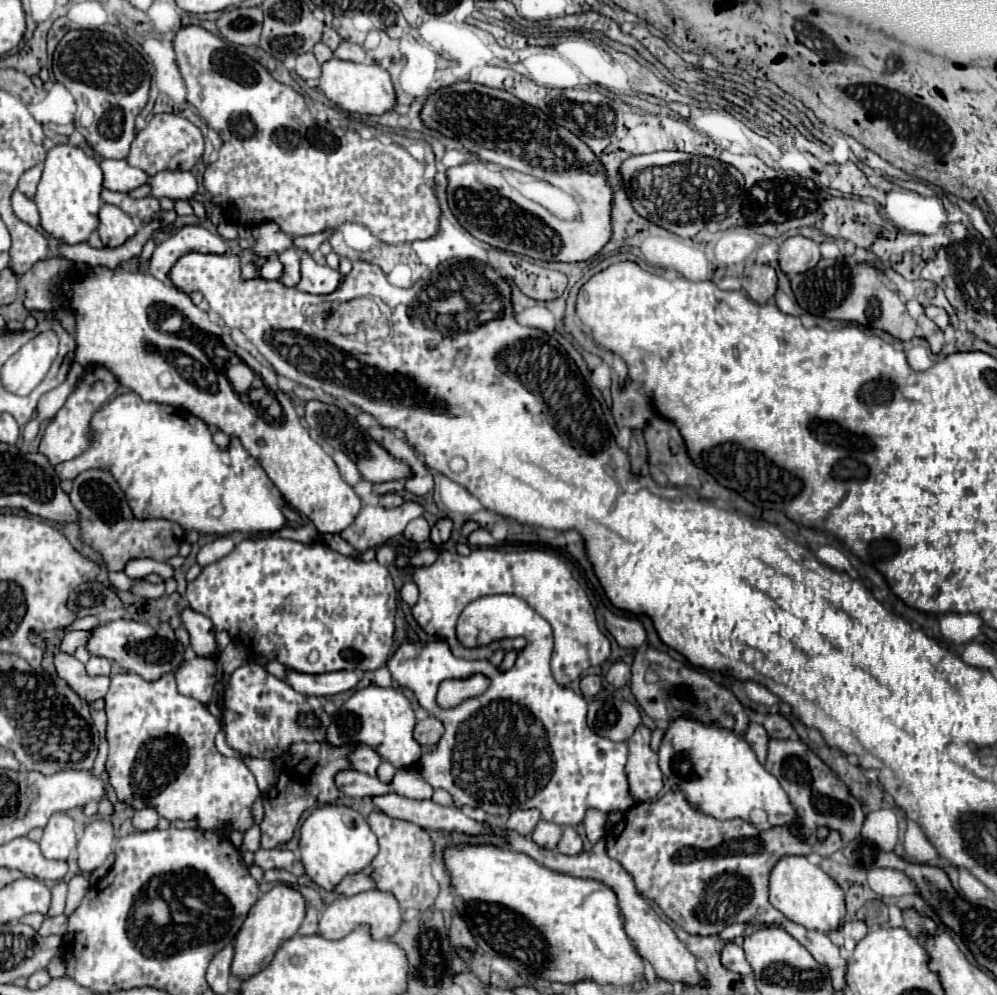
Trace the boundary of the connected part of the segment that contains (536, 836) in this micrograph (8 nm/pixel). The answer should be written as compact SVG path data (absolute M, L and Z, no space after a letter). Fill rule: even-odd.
M540 820L536 826L534 826L534 832L532 832L532 840L542 846L542 848L550 848L554 850L556 844L560 842L560 836L562 836L562 828L554 822L546 822L546 820Z

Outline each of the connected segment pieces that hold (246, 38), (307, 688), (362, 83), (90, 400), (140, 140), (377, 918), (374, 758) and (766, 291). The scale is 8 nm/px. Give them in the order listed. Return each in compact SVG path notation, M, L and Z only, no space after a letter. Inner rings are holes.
M228 8L216 20L216 26L218 32L234 44L256 46L260 40L262 18L260 8Z
M286 670L286 682L296 692L302 692L302 694L332 696L332 694L340 694L354 688L358 682L358 674L350 670L326 672L326 674L304 674L304 672Z
M332 58L326 64L322 64L322 76L318 78L316 86L330 102L336 106L348 110L348 112L358 112L358 114L384 114L394 108L396 104L396 94L394 86L390 82L390 74L382 70L376 64L366 64L366 62L346 62Z
M96 366L96 368L86 370L84 378L78 382L78 388L70 394L70 398L66 400L62 410L58 410L58 414L50 420L50 424L42 436L40 452L50 460L50 464L60 464L64 460L70 460L88 448L88 444L90 444L88 422L94 416L94 412L104 404L104 400L108 400L116 392L116 388L118 388L118 382L108 368Z
M156 114L148 126L136 134L136 140L130 146L128 164L142 168L148 176L154 176L160 170L190 170L204 152L202 132L178 114Z
M366 890L366 892L354 894L354 896L338 896L320 916L320 936L328 938L328 940L340 940L362 924L368 924L372 928L374 940L386 940L386 938L394 936L394 932L402 924L402 910L400 910L394 894L380 892L380 890Z
M358 746L356 750L350 752L348 756L348 762L350 762L350 768L352 770L358 770L358 772L364 772L368 776L376 776L376 768L378 764L382 762L382 758L368 746Z
M764 264L748 266L742 276L742 288L758 304L766 304L776 294L776 282L778 282L776 270Z

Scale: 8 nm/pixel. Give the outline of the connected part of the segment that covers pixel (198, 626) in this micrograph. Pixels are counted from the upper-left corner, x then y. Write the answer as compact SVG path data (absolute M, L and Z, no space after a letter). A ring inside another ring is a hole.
M186 608L182 612L182 622L190 634L190 646L194 650L196 656L206 656L206 658L218 658L220 648L216 644L216 634L214 634L214 626L212 622L194 612L192 608Z

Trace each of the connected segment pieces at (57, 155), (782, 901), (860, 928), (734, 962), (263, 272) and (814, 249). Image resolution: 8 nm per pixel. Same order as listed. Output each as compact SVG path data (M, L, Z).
M56 144L48 150L44 160L42 180L34 202L40 212L40 224L46 232L66 244L86 242L90 232L98 228L102 192L102 170L92 156L86 156L82 148L70 144Z
M784 856L770 874L770 904L788 920L818 932L834 932L846 916L846 892L820 866L808 862L806 856Z
M852 920L852 922L846 922L846 924L842 926L842 934L844 934L844 948L846 948L848 952L852 952L852 948L856 946L856 942L864 938L866 926L864 926L864 922L860 922L860 920Z
M726 942L726 946L722 948L722 964L738 974L752 974L752 968L744 956L742 946L734 944L734 942Z
M270 258L270 260L266 260L264 266L260 268L260 276L266 278L266 280L276 280L276 278L280 278L282 270L284 270L282 262L280 262L278 258Z
M790 236L780 246L778 264L784 274L806 272L806 270L814 268L814 264L818 264L818 260L820 260L820 246L804 236Z

